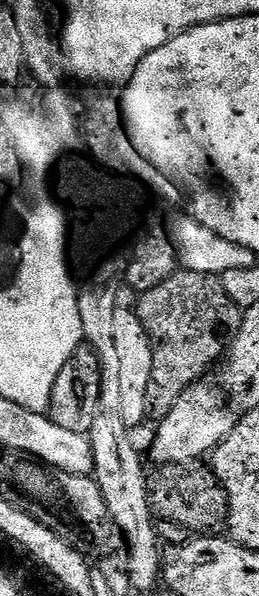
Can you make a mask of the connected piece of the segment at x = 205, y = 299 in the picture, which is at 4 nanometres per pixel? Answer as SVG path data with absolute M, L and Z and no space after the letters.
M178 270L162 286L143 293L139 297L140 305L134 308L136 317L148 332L152 341L152 381L148 387L148 412L153 421L159 422L174 410L178 398L197 380L205 375L204 344L220 344L224 340L224 304L228 300L226 286L222 286L219 276Z

